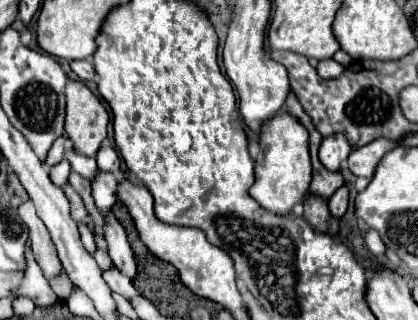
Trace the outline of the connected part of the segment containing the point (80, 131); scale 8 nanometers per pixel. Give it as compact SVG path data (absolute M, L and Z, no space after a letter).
M82 84L66 86L66 136L74 150L84 156L96 156L106 138L108 112L102 102Z

